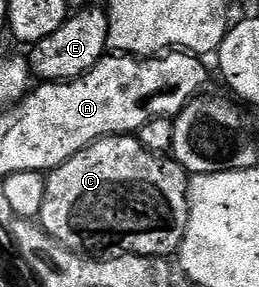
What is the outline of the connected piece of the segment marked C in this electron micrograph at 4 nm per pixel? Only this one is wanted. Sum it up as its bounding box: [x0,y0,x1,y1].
[39,136,190,259]

